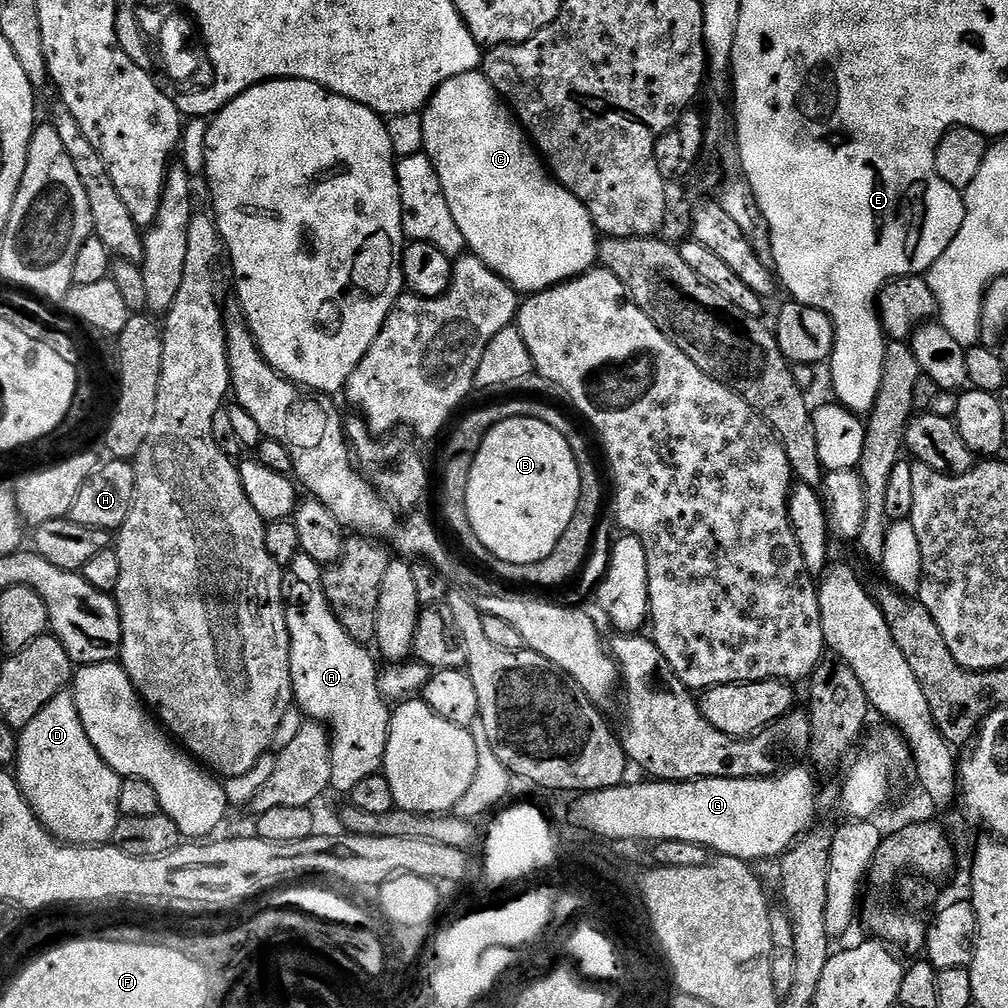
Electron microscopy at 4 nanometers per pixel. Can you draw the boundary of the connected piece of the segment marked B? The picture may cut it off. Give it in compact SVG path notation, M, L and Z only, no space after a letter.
M515 416L506 422L498 422L498 426L494 426L494 430L490 430L490 434L486 434L486 438L470 466L470 482L466 486L468 521L470 526L474 526L474 534L478 534L478 542L482 542L482 546L486 546L486 550L490 550L490 554L502 558L502 562L514 562L515 564L542 562L542 558L554 554L554 546L558 546L562 534L566 534L566 526L570 526L570 522L574 518L574 510L578 510L578 498L581 490L582 478L578 470L578 462L574 458L574 450L570 450L570 442L566 442L566 438L562 438L562 434L558 434L558 430L554 430L554 426L546 426L546 422L538 422L538 418Z

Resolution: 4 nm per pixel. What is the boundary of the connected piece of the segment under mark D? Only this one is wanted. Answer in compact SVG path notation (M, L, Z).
M65 690L58 693L50 702L46 702L46 706L42 706L42 710L38 710L38 714L34 714L34 718L30 718L30 722L26 727L19 729L18 739L16 741L14 775L16 777L16 783L20 785L22 794L26 798L26 802L34 810L36 817L39 818L40 825L51 836L55 836L57 840L77 846L95 846L109 843L115 837L116 827L120 825L122 819L118 810L118 790L120 789L122 777L101 758L98 750L94 750L94 742L90 742L90 738L86 738L86 730L82 726L82 718L78 718L78 706L74 702L71 691Z

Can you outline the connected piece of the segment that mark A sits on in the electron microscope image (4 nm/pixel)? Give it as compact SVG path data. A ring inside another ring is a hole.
M297 554L284 577L284 599L286 622L290 634L290 678L292 698L295 707L305 712L309 721L317 721L326 726L331 737L332 783L333 789L350 794L362 778L377 775L383 769L384 755L388 745L388 725L390 723L389 701L381 695L381 673L376 670L369 649L360 644L338 622L334 610L326 602L324 593L324 573L322 566L314 558Z

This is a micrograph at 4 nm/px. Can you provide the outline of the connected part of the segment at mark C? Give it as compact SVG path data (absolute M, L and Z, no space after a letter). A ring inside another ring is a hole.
M477 70L458 74L450 78L434 93L432 99L428 101L428 107L422 112L424 121L422 122L422 134L424 135L424 152L430 162L433 163L434 170L437 171L438 179L442 184L442 191L446 196L446 203L450 206L450 213L454 216L454 221L458 228L462 230L462 237L467 244L467 251L478 257L490 270L494 270L506 283L515 288L517 293L531 294L541 292L547 288L552 288L556 284L562 284L566 280L573 280L575 276L581 276L593 267L598 260L598 233L586 206L570 194L570 190L562 187L553 177L551 171L546 167L541 155L536 151L533 143L528 138L527 132L520 126L519 120L510 111L507 104L500 99L494 90L494 86L484 76L483 71Z

